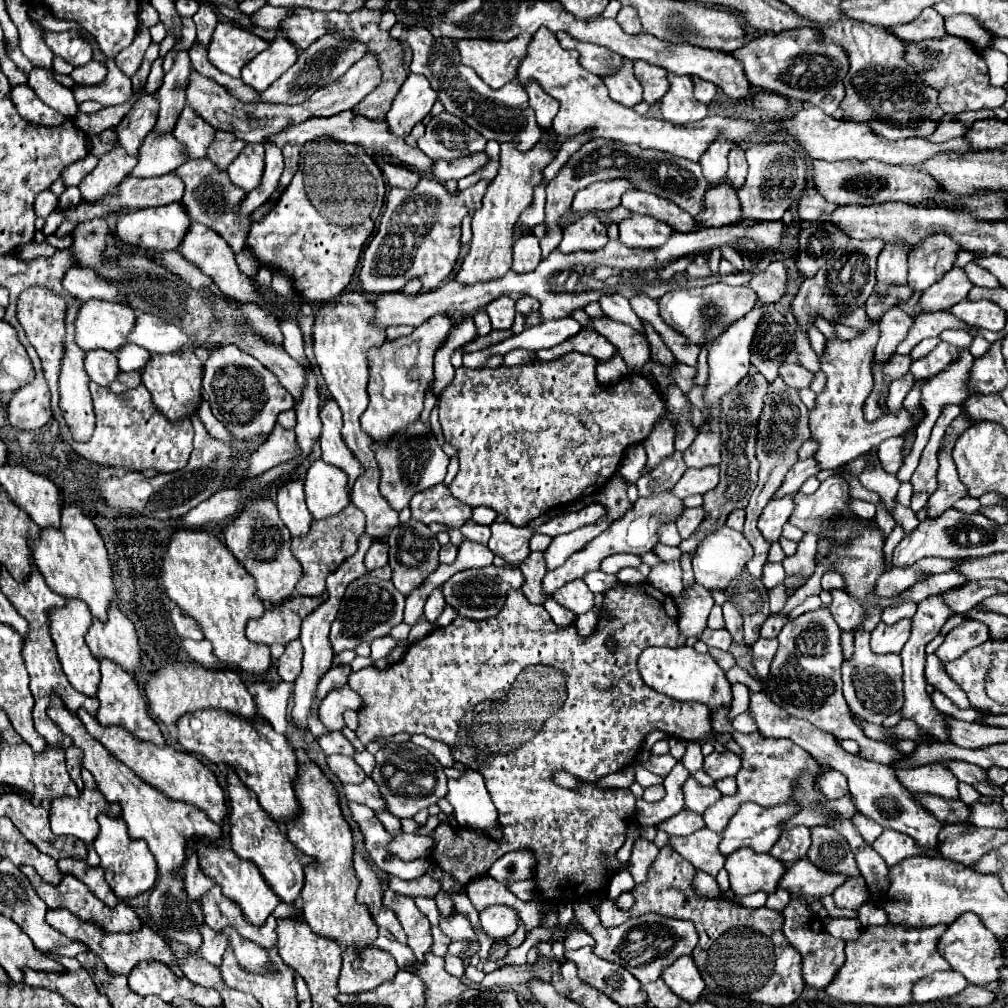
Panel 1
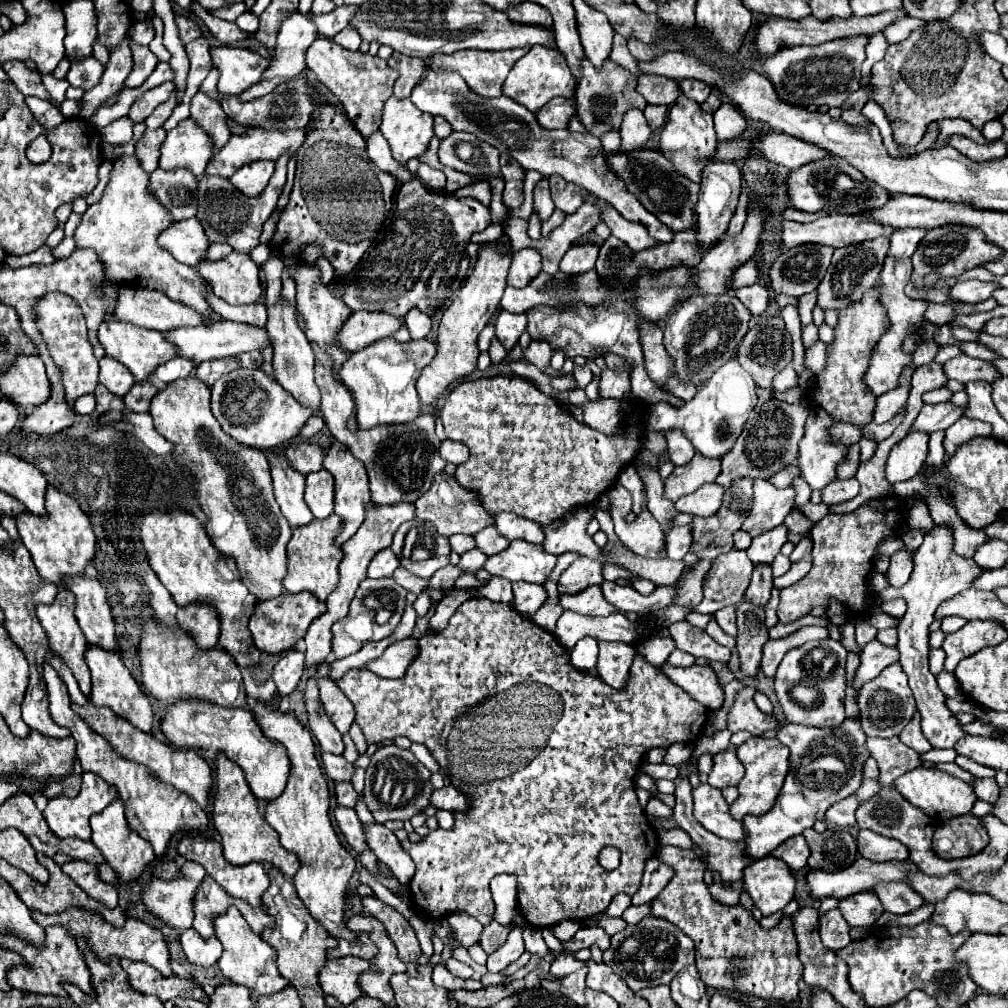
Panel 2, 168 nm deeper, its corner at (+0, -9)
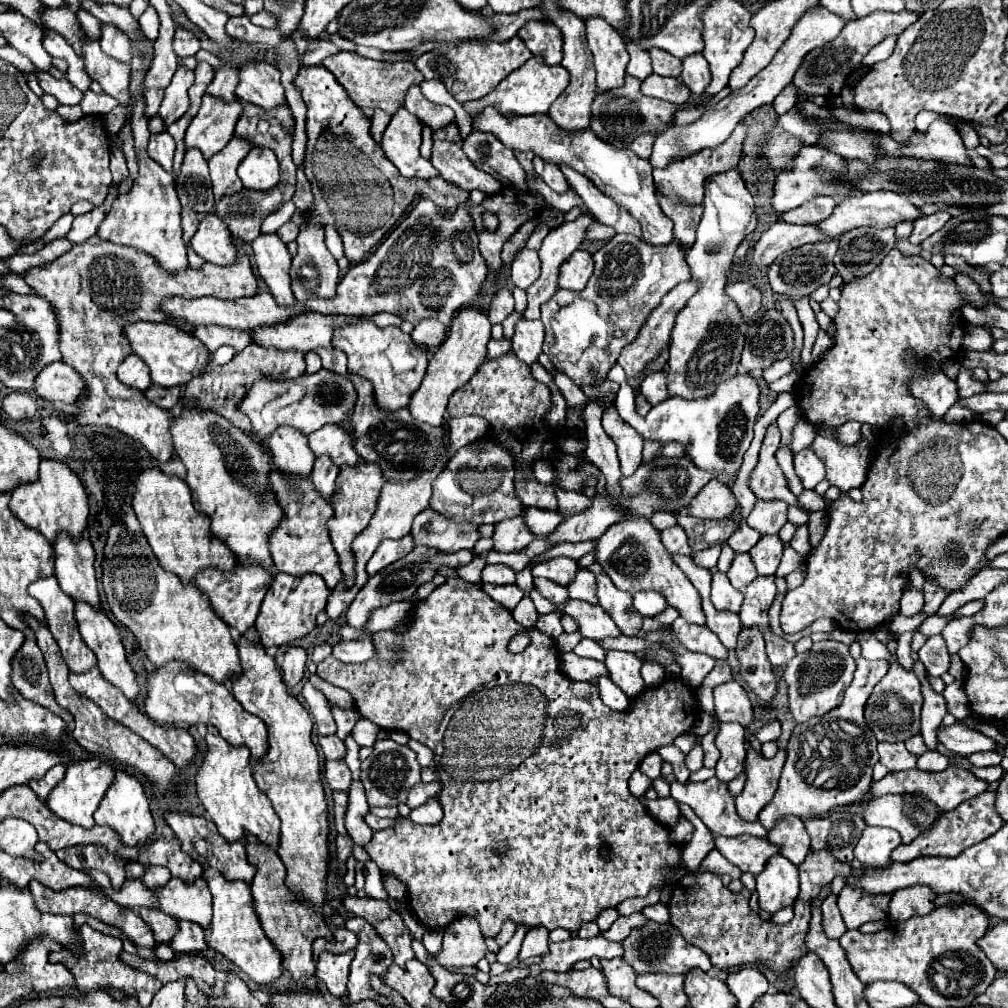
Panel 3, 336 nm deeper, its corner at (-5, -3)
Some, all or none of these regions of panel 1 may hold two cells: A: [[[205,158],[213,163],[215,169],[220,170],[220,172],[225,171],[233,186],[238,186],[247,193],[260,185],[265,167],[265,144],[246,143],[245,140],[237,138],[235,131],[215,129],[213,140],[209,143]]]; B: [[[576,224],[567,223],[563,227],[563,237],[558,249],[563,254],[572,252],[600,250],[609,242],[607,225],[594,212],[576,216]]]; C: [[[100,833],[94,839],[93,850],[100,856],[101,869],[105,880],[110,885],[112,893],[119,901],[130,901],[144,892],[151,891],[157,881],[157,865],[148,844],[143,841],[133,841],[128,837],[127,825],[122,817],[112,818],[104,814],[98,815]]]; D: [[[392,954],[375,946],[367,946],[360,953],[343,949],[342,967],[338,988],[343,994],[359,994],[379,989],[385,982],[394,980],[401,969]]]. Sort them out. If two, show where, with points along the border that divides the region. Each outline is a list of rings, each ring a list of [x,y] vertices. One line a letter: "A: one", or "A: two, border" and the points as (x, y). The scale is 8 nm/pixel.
A: two, border (247, 143), (227, 165), (225, 170)
B: one
C: one
D: one

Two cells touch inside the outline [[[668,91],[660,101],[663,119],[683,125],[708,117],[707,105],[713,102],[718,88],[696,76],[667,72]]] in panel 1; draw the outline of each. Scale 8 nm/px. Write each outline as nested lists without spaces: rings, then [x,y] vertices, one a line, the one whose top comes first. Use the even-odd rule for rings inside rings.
[[[667,72],[668,91],[660,101],[663,119],[683,125],[708,117],[707,105],[696,101],[694,83],[688,75]]]
[[[691,76],[694,83],[693,94],[696,101],[709,105],[713,102],[715,95],[718,93],[718,88],[710,81],[702,80],[696,76]]]

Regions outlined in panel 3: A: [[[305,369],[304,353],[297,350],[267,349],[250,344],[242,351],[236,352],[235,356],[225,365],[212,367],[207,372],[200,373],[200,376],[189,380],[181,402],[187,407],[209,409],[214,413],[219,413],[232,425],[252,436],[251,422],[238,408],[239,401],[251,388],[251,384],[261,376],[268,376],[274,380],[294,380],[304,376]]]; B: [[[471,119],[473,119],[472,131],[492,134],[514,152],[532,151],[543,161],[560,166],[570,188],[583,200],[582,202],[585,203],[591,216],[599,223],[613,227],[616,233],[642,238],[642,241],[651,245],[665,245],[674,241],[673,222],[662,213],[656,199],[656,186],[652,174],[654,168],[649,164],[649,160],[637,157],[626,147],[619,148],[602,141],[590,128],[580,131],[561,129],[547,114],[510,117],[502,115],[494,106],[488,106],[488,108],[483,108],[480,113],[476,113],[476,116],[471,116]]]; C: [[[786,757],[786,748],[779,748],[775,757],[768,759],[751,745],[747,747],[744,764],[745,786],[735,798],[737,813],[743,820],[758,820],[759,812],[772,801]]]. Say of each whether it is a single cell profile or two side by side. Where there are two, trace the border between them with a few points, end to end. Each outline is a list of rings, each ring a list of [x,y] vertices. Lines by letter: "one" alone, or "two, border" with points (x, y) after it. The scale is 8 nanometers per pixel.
A: one
B: two, border (560, 166), (566, 164), (581, 172), (603, 193), (620, 204), (640, 224), (642, 237)
C: one

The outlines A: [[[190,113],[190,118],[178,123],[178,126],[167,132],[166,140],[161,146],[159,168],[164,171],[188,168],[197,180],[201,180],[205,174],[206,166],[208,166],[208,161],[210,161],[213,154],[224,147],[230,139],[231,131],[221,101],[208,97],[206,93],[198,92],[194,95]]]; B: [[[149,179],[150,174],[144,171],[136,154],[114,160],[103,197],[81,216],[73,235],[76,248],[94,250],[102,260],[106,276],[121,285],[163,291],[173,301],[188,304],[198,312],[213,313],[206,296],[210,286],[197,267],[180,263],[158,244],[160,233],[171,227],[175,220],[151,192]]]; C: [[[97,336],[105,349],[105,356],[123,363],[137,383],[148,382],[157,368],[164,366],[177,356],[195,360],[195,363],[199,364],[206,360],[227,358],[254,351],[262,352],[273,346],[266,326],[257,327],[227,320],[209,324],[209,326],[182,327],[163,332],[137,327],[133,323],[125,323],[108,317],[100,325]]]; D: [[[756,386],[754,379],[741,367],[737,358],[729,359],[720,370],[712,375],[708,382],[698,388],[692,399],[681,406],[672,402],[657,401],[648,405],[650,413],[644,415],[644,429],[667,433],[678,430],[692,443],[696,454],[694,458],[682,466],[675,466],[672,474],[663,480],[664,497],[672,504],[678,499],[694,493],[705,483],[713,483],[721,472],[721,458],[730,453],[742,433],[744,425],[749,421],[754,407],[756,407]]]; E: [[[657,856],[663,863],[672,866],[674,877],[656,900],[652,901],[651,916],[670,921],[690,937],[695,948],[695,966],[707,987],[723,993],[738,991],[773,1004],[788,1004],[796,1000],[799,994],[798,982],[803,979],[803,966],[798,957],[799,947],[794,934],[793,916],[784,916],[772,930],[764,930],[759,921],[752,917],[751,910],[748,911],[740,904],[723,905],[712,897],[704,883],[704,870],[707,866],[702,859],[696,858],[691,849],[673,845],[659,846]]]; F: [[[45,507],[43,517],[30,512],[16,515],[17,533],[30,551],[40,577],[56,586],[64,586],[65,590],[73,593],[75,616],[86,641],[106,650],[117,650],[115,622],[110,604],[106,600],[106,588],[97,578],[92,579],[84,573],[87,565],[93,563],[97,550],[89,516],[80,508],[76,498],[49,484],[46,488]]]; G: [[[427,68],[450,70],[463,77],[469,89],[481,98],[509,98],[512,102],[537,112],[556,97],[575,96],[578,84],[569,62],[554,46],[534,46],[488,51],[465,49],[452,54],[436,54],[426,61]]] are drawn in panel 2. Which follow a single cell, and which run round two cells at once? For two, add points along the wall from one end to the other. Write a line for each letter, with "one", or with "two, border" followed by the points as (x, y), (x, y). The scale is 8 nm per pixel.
A: two, border (190, 118), (198, 123), (214, 142), (213, 153)
B: one
C: two, border (164, 332), (163, 334), (178, 348), (179, 355)
D: two, border (696, 452), (705, 457), (720, 459)
E: one
F: two, border (84, 574), (65, 576), (62, 579), (63, 585)
G: two, border (531, 48), (511, 67), (500, 87), (501, 95)

